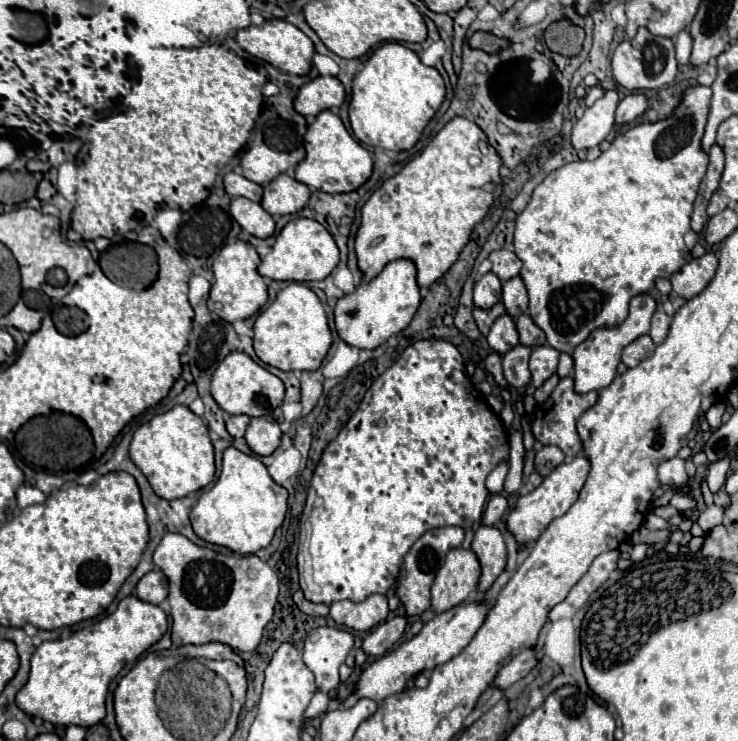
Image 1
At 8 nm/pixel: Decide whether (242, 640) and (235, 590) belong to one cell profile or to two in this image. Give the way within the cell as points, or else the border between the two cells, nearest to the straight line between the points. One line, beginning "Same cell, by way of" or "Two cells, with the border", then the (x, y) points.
Same cell, by way of (250, 615)

